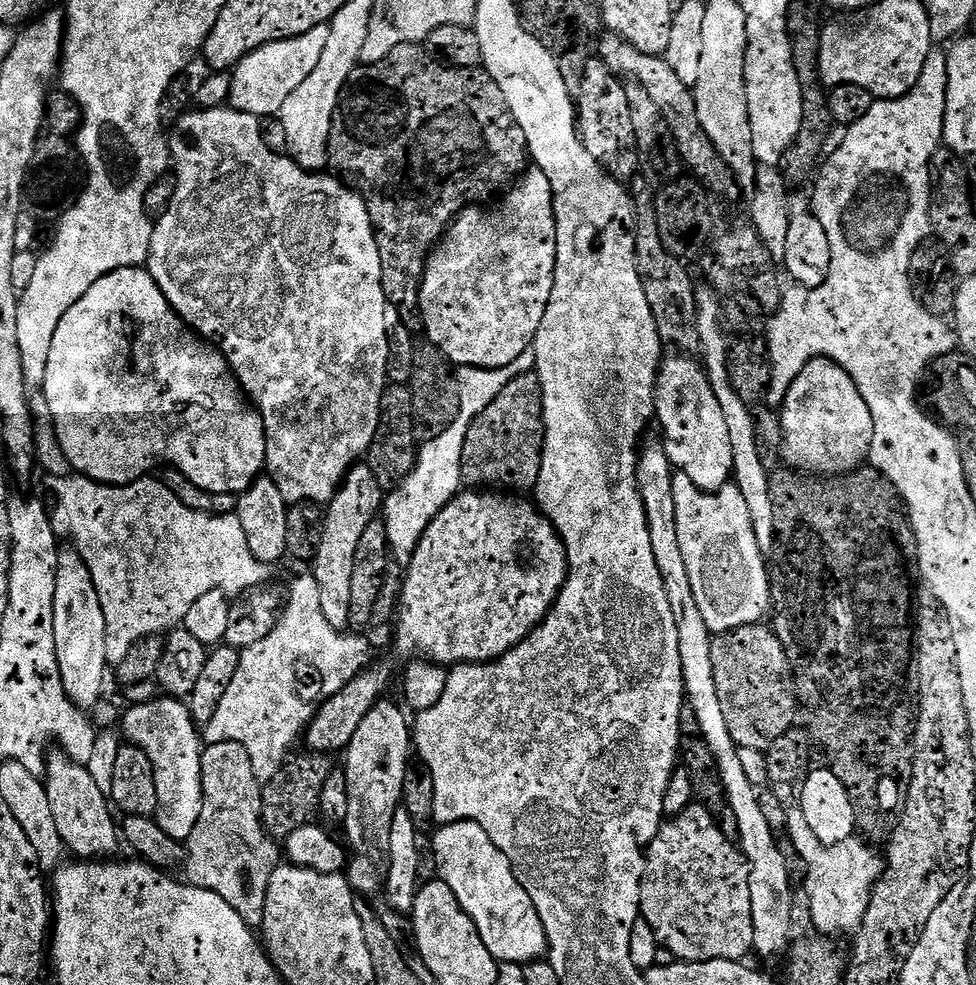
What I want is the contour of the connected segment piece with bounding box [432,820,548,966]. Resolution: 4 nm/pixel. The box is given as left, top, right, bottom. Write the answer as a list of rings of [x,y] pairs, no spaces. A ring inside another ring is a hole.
[[[469,820],[446,824],[435,829],[432,848],[436,851],[436,868],[439,879],[454,890],[454,898],[466,910],[466,914],[478,926],[486,950],[498,962],[506,964],[530,964],[547,953],[548,939],[530,894],[522,890],[506,854],[490,842],[490,834]]]

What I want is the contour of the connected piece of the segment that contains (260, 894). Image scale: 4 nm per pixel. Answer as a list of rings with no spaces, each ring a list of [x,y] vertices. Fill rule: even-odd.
[[[218,742],[201,751],[202,814],[198,826],[186,841],[186,855],[182,863],[187,883],[195,888],[218,894],[222,902],[234,906],[238,918],[256,930],[264,923],[266,890],[274,870],[282,863],[282,848],[264,829],[262,818],[262,786],[254,778],[250,754],[238,742]]]

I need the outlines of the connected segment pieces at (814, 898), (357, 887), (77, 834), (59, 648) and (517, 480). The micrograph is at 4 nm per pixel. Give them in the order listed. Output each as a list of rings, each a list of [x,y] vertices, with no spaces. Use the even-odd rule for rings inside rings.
[[[792,808],[789,812],[786,830],[794,846],[793,863],[803,868],[802,880],[806,883],[808,908],[813,924],[822,931],[819,933],[828,936],[836,936],[838,932],[855,933],[864,923],[873,886],[883,872],[883,859],[856,844],[857,842],[833,845],[820,842],[799,808]]]
[[[381,698],[374,710],[366,714],[342,756],[346,790],[350,790],[350,807],[346,809],[342,825],[350,849],[346,875],[352,891],[364,898],[375,897],[383,889],[384,877],[388,875],[390,826],[394,826],[394,814],[402,807],[404,779],[410,763],[408,751],[411,753],[414,748],[410,720],[404,717],[405,709],[388,699]]]
[[[67,754],[59,755],[47,761],[43,782],[50,798],[54,823],[58,825],[58,834],[62,834],[65,849],[84,862],[96,862],[101,858],[111,857],[108,855],[122,844],[122,836],[118,831],[118,820],[115,820],[117,817],[110,807],[109,797],[103,796],[98,790],[97,783],[85,765],[77,764]]]
[[[75,550],[61,551],[58,558],[54,591],[54,646],[66,694],[76,707],[91,709],[101,699],[104,671],[110,668],[106,658],[106,618],[102,614],[102,602],[98,602],[98,590],[94,590],[90,570]]]
[[[531,372],[522,380],[511,380],[468,425],[460,467],[461,485],[468,490],[531,493],[542,470],[540,430],[540,392],[535,373]]]

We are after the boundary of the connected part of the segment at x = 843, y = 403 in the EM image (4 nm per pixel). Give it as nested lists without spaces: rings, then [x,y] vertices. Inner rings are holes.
[[[812,360],[794,378],[790,390],[784,396],[780,421],[784,427],[783,463],[804,474],[819,474],[821,477],[843,476],[855,472],[869,459],[871,439],[874,438],[875,422],[871,418],[870,406],[858,390],[858,386],[833,360]]]

